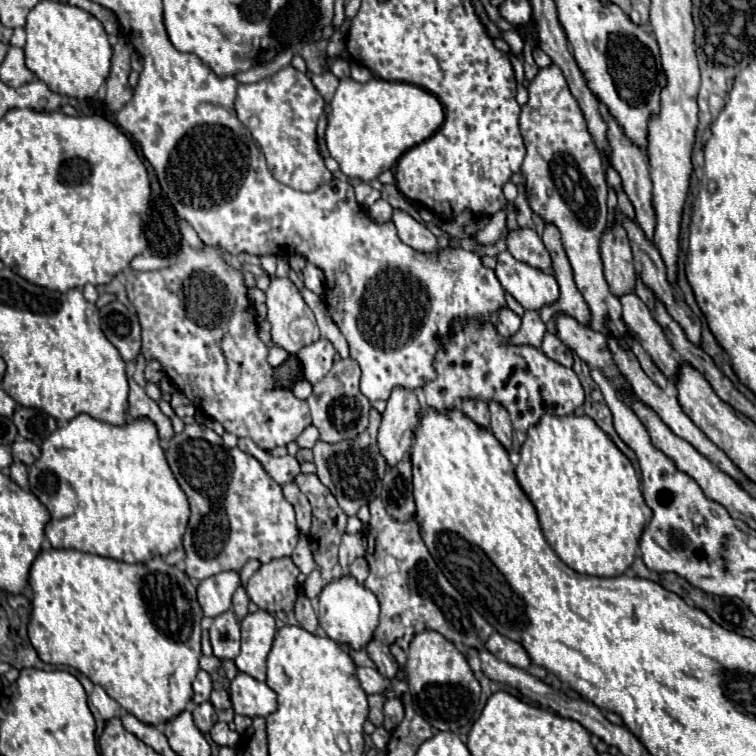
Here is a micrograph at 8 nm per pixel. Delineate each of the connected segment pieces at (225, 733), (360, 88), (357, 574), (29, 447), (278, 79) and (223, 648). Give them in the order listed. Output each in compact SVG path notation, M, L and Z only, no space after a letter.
M216 722L216 724L212 726L212 730L210 730L210 736L212 736L212 740L214 740L216 744L220 744L220 746L236 746L236 744L238 744L238 738L240 738L236 732L232 732L232 730L228 728L226 722Z
M342 78L330 108L326 128L330 156L348 178L362 182L370 182L384 170L390 170L408 148L424 142L444 122L444 110L440 110L442 106L436 96L414 84L380 78L372 78L366 84Z
M356 558L352 564L350 564L350 574L358 580L358 582L364 582L364 578L368 576L368 564L364 558Z
M18 440L18 442L12 444L12 454L22 464L30 466L40 456L40 448L32 440Z
M286 66L260 82L238 84L236 114L258 142L268 170L278 182L300 192L314 192L320 184L328 184L334 178L324 166L316 144L316 122L324 114L324 100L296 68Z
M230 610L214 618L210 642L214 656L220 660L234 660L240 654L240 624Z

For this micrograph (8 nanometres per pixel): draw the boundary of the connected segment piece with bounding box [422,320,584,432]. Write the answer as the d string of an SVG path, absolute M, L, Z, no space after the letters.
M456 320L456 324L452 324L452 336L438 336L438 342L440 346L434 360L438 376L436 380L430 380L428 384L422 386L426 396L426 406L434 408L436 412L450 412L458 408L462 400L468 398L484 402L500 402L508 410L514 430L526 432L530 426L534 426L540 420L540 416L572 414L584 402L584 390L572 368L564 368L562 364L548 360L548 356L544 356L544 352L540 352L534 346L508 344L508 340L496 332L496 326L492 322L484 324L484 320L480 320L480 324L468 324L468 320Z

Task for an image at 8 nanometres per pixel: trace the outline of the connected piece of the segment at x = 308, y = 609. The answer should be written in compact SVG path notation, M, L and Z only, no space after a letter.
M300 590L298 596L296 596L296 604L294 604L294 616L298 620L298 624L302 628L306 628L308 632L312 634L318 634L318 618L316 618L316 612L312 608L312 602L310 598Z

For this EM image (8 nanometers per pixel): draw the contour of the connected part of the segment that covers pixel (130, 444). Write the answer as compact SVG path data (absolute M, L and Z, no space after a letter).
M80 414L66 426L60 426L42 442L42 456L28 468L30 492L48 508L52 520L46 526L46 538L56 550L90 552L120 562L148 562L154 556L166 556L182 544L190 506L174 478L164 450L160 448L156 426L150 420L132 420L126 426L112 426Z

